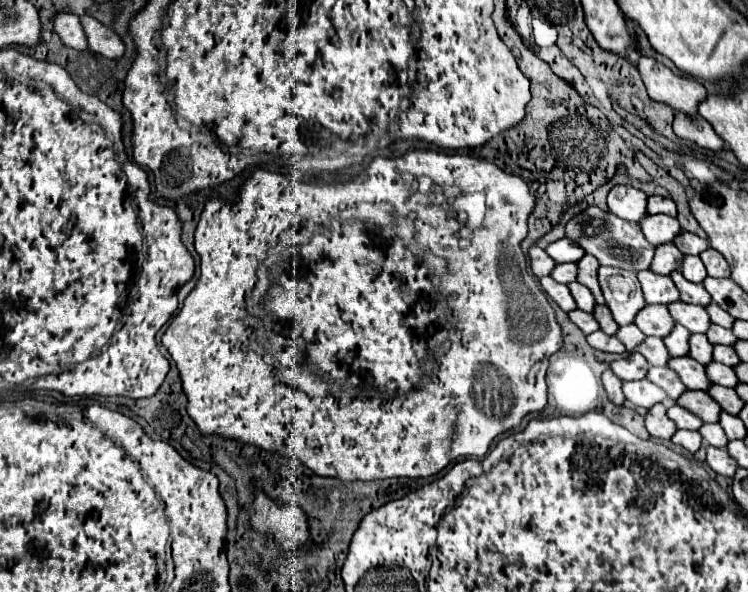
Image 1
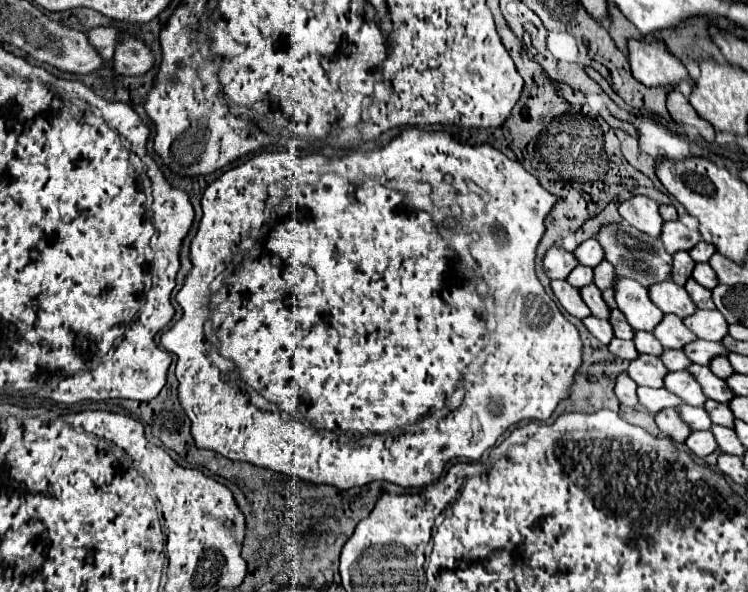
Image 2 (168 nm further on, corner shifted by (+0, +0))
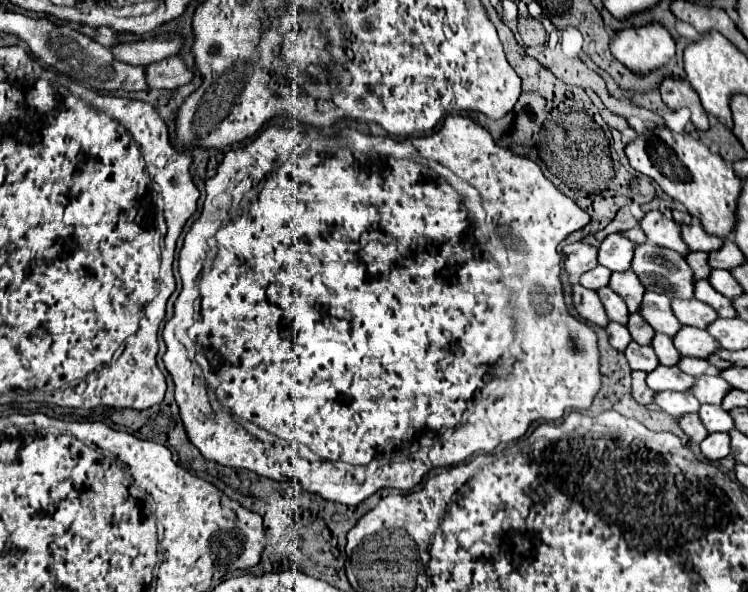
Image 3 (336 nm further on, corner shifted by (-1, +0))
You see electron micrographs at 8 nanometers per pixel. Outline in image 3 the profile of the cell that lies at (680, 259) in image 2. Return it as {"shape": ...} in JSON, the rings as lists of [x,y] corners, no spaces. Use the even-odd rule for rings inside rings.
{"shape":[[[688,253],[684,259],[688,259],[688,265],[692,267],[692,273],[698,279],[706,279],[710,275],[710,267],[708,267],[708,253]]]}

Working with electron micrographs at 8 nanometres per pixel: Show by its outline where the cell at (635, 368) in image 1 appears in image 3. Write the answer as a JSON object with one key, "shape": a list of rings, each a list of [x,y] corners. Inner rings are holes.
{"shape":[[[658,365],[656,371],[646,375],[646,385],[652,391],[688,391],[694,385],[694,377],[682,373],[678,367]]]}

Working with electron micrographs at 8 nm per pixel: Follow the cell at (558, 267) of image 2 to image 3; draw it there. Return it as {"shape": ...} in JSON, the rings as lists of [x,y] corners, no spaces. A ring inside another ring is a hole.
{"shape":[[[572,243],[562,249],[564,271],[570,275],[570,279],[578,279],[582,273],[586,273],[598,265],[596,251],[598,251],[596,247],[586,245],[586,243]]]}

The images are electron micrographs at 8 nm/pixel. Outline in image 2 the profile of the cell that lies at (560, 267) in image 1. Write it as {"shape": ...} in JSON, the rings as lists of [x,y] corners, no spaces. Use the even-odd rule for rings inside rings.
{"shape":[[[579,265],[575,271],[571,271],[571,275],[567,277],[567,281],[569,281],[571,285],[575,285],[577,289],[581,289],[583,285],[589,285],[589,283],[593,281],[593,269]]]}

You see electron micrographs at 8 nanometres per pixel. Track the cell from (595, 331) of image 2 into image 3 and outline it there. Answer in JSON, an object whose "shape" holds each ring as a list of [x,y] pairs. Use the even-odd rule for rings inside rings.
{"shape":[[[608,323],[608,327],[604,327],[608,337],[610,337],[610,345],[618,351],[624,351],[624,347],[632,341],[630,339],[630,333],[626,329],[626,325],[620,325],[620,323]]]}

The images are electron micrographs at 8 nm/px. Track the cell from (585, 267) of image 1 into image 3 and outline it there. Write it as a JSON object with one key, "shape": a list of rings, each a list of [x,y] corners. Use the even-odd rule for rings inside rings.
{"shape":[[[622,271],[622,273],[612,273],[610,275],[610,281],[608,285],[618,291],[618,295],[624,299],[626,307],[630,313],[636,313],[638,311],[638,305],[642,301],[642,293],[644,293],[644,287],[640,285],[638,277],[632,275],[632,271]]]}

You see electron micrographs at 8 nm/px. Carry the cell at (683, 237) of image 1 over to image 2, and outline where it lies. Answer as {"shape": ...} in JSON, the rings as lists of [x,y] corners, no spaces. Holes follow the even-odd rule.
{"shape":[[[699,241],[699,243],[689,251],[689,255],[691,255],[697,263],[705,263],[705,261],[709,261],[713,253],[717,253],[717,247],[711,245],[711,243],[705,243],[705,241]]]}

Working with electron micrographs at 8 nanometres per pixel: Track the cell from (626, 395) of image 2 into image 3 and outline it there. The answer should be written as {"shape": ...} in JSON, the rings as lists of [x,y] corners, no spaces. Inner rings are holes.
{"shape":[[[632,371],[632,397],[634,397],[634,401],[640,403],[640,405],[652,403],[652,395],[654,395],[654,393],[646,387],[644,377],[646,377],[644,371]]]}

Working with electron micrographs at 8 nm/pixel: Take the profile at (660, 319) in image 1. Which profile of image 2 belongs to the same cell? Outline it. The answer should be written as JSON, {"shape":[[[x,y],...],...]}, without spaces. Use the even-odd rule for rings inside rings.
{"shape":[[[665,315],[663,323],[655,327],[653,335],[663,343],[665,349],[683,349],[687,343],[697,339],[697,335],[689,331],[677,315]]]}

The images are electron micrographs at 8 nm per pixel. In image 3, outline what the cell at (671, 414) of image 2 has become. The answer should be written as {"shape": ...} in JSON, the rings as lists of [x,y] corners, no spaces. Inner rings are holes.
{"shape":[[[692,413],[692,415],[682,415],[680,421],[678,421],[678,425],[680,425],[680,429],[682,429],[694,443],[700,443],[700,441],[708,435],[708,431],[704,429],[704,425],[702,425],[702,421],[698,419],[696,413]]]}

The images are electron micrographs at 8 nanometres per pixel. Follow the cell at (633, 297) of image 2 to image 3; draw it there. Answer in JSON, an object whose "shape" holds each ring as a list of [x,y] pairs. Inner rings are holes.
{"shape":[[[646,291],[642,305],[640,305],[640,315],[644,315],[644,321],[656,333],[664,333],[664,335],[672,337],[680,329],[680,323],[670,309],[670,297],[668,295]]]}

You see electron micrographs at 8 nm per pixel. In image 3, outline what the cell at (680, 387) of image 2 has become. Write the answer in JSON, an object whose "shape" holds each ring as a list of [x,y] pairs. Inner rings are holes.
{"shape":[[[700,375],[696,377],[696,387],[692,387],[692,395],[696,395],[696,399],[700,403],[714,403],[720,405],[722,397],[732,389],[732,385],[728,385],[720,375]]]}

